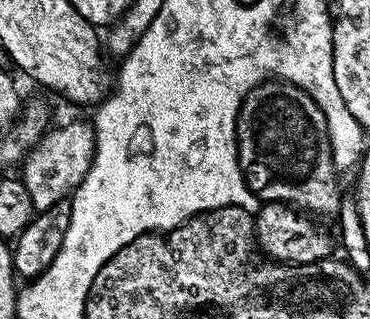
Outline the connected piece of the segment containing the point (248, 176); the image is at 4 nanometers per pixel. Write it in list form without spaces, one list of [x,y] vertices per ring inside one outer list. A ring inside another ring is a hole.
[[[276,78],[265,81],[264,84],[256,84],[256,86],[247,93],[245,101],[241,103],[241,113],[237,116],[237,160],[241,164],[241,170],[245,173],[245,185],[250,192],[256,194],[262,201],[279,200],[288,202],[298,210],[304,210],[309,214],[317,214],[313,212],[333,212],[340,213],[341,201],[343,193],[337,185],[338,169],[333,166],[333,151],[331,150],[331,142],[329,141],[329,131],[327,130],[327,118],[323,114],[323,110],[310,98],[304,88],[299,88],[294,84],[286,84],[284,80]]]

